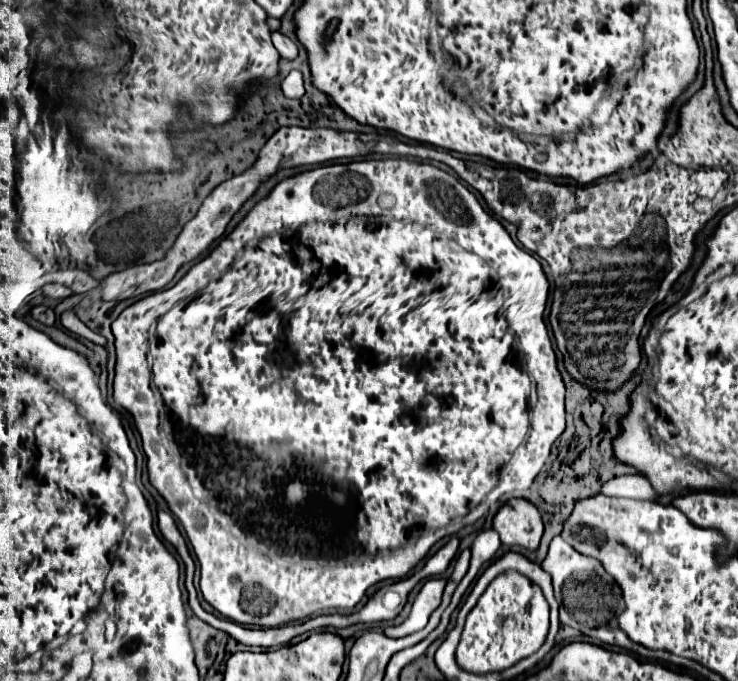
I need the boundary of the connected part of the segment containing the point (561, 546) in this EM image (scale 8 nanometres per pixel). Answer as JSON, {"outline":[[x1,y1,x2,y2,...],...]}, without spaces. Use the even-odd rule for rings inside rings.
{"outline":[[558,535,550,543,550,551,546,559,542,561,542,569,552,577,554,595,560,599,560,623,570,625,578,631,582,631,588,637,594,637,602,643,618,645,628,651,638,651,638,645,630,643,630,639,616,627,616,615,624,609,624,601,620,595,620,587,614,583,614,579,600,567,600,563,592,557,580,555,574,547,564,543,564,539]]}

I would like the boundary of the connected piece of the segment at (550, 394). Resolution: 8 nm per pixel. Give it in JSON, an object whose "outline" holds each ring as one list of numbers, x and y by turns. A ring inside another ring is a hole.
{"outline":[[370,159,370,161,352,161,352,163,334,163,334,165,322,165,322,167,316,167,316,169,310,169,310,171,304,171,296,177,290,177,290,179,284,179,280,181,272,193,262,199,246,217,244,221,238,223,238,227,218,243,218,247,198,265,194,265,186,277,182,277,172,289,168,291,162,291,162,293,154,293,150,297,144,297,140,301,136,301,134,305,126,307,120,317,112,323,112,333,116,337,116,377,114,377,114,401,118,405,122,405,126,411,132,413,134,421,136,421,136,427,142,435,142,445,144,445,144,453,148,457,148,473,150,473,150,483,160,491,160,495,168,501,168,507,170,511,180,519,192,547,194,547,194,553,200,561,200,589,202,589,202,595,204,599,216,609,220,611,224,617,236,621,236,623,244,623,244,625,256,625,256,627,282,627,286,623,292,623,292,621,306,621,310,619,312,615,316,615,318,611,324,611,324,609,332,609,336,613,348,613,352,611,360,599,364,597,364,593,378,581,384,581,384,579,398,579,398,577,404,577,428,551,430,547,440,541,442,537,448,537,448,535,454,535,460,531,460,527,471,525,475,523,479,518,486,517,489,509,499,502,503,502,506,497,521,497,522,490,530,489,532,485,532,479,542,471,548,455,550,455,550,447,552,443,560,437,560,433,564,431,564,383,562,383,562,377,558,373,558,367,556,367,556,355,554,355,554,349,552,349,552,343,550,343,550,337,548,337,548,329,546,329,546,323,544,323,544,309,546,309,546,301,548,301,548,279,540,267,540,263,536,261,534,255,530,255,528,251,524,249,518,249,516,243,512,241,512,237,508,235,508,231,500,225,498,219,494,219,490,213,486,213,482,209,482,205,478,203,478,199,474,197,474,193,470,193,454,175,430,165,430,163,414,163,414,161,406,161,406,159],[434,185,448,185,448,191,444,193,438,193,434,199,432,199,432,193,430,189],[468,249,486,249,486,259,478,257,476,253,468,251],[148,351,152,351,152,367,148,365],[152,381,156,383,158,391,160,391,161,397,154,396,152,391],[534,381,534,387,536,387,536,395,538,395,538,401,536,405,528,407,528,395,530,395,530,383],[168,409,172,409,186,427,194,429,194,445,196,449,190,449,190,441,188,441,188,457,182,455,180,443,177,443,175,438,171,441,165,441,166,434,161,434,160,423,162,417,169,418,170,413],[508,469,508,475,500,475,500,471],[292,483,300,483,302,487,302,495,296,495,292,497,288,493,288,487],[266,595,272,595,272,605,270,609,266,609]]}

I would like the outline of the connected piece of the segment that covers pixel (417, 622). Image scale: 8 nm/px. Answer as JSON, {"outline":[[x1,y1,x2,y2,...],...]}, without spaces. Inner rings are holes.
{"outline":[[428,579,412,603,412,611,402,625,392,625,384,633,388,637,406,637,426,627,430,613,440,605,446,579]]}

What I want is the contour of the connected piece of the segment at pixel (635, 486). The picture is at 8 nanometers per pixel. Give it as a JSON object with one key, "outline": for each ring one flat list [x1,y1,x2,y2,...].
{"outline":[[644,475,614,477,602,485,600,495,626,497,626,499,638,499,638,501,656,501,660,497,660,493,652,487,652,483]]}

